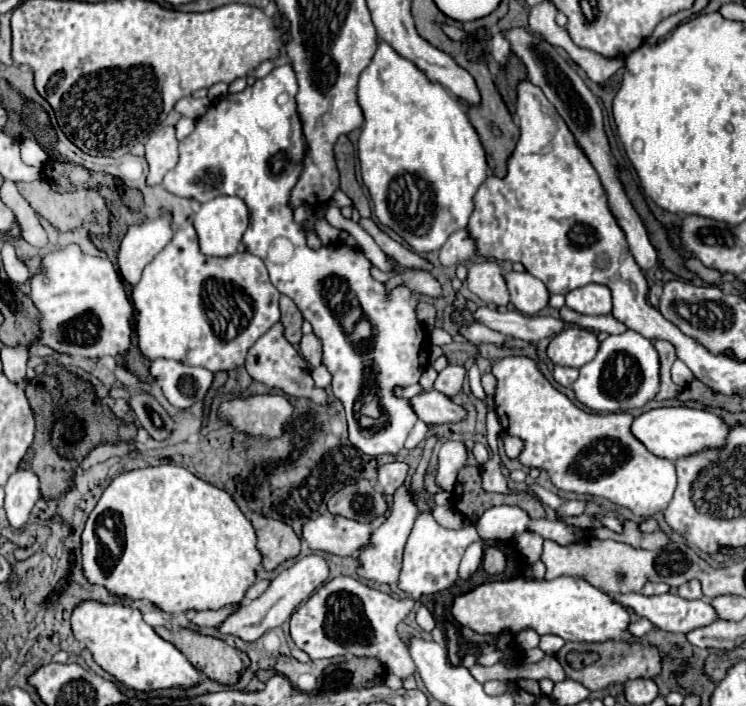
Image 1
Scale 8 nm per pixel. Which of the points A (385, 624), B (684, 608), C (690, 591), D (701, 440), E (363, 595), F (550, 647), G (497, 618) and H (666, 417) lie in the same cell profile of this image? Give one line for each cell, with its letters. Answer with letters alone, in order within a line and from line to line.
A E
B
C
D H
F
G

